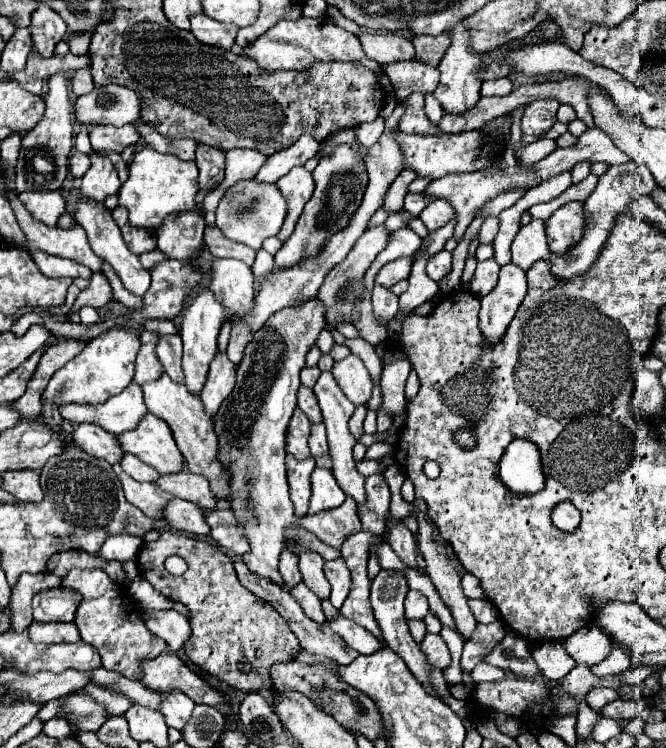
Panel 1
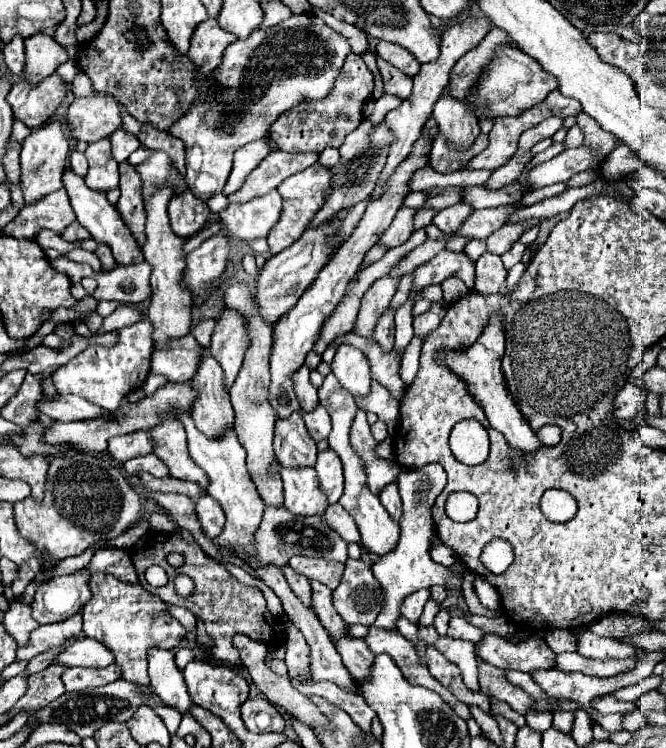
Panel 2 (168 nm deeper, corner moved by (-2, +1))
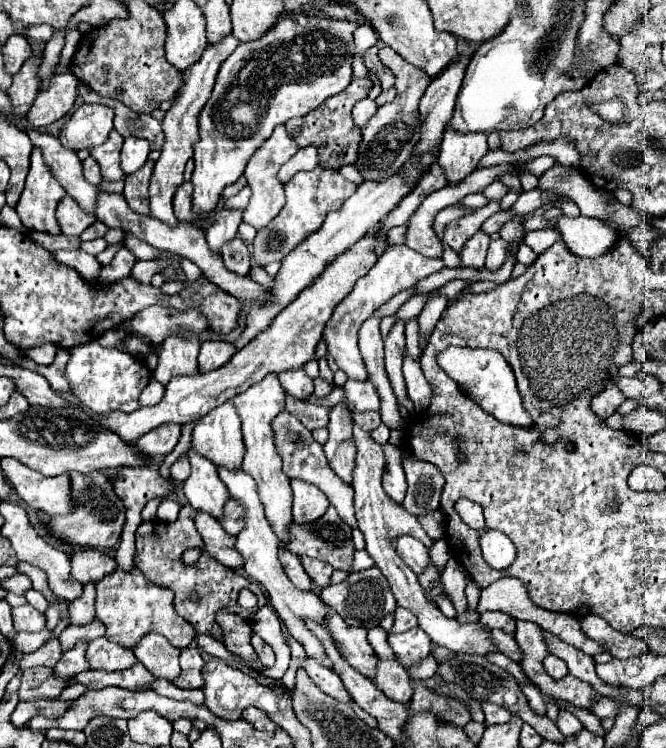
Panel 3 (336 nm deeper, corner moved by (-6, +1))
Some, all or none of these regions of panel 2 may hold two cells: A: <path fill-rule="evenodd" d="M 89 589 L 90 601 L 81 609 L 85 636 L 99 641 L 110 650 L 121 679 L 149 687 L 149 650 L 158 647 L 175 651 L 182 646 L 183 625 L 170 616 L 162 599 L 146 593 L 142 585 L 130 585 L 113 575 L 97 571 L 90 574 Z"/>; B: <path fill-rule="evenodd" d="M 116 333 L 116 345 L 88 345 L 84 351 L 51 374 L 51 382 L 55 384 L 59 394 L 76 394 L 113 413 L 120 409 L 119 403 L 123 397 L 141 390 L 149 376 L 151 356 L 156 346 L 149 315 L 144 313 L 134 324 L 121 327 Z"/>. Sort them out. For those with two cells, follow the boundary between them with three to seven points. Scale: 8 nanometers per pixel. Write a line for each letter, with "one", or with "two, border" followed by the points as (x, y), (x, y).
A: one
B: one

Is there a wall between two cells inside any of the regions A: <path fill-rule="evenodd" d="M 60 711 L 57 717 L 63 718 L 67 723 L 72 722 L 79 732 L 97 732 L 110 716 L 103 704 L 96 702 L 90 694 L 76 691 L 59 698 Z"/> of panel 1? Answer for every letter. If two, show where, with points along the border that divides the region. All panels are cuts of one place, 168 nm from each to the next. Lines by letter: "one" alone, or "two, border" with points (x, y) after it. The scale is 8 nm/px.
A: one

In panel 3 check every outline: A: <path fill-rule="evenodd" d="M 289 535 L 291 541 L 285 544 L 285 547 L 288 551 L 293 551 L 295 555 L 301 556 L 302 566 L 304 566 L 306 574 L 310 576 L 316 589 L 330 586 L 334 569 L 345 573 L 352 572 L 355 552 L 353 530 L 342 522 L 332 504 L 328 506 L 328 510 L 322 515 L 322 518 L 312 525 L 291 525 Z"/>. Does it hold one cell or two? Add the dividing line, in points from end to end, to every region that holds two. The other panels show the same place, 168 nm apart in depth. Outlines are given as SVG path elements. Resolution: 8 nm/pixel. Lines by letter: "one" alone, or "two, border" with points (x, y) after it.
A: two, border (301, 556), (307, 555), (325, 560), (333, 569)

